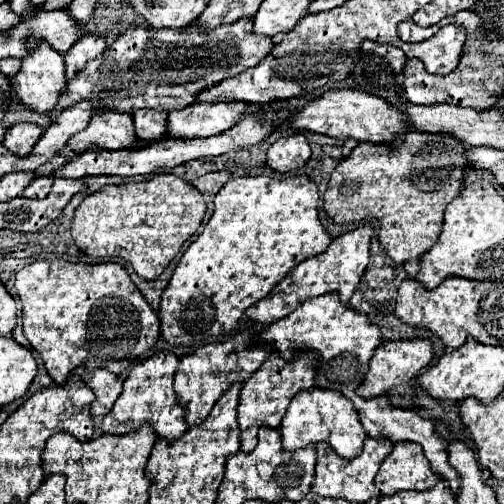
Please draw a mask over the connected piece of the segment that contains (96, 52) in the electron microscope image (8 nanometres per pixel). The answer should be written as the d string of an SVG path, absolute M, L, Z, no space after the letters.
M84 35L80 37L66 53L64 53L64 63L66 63L66 79L74 79L88 61L100 57L104 53L104 39L96 35Z

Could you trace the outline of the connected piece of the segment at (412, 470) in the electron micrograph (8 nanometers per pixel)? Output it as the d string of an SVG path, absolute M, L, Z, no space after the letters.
M410 441L394 443L392 453L382 461L380 471L374 479L382 495L392 495L400 489L424 491L434 487L438 481L440 475L432 471L422 447Z

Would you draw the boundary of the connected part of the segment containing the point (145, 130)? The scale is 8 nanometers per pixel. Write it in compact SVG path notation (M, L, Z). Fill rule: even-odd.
M136 109L132 113L134 117L134 127L138 139L144 141L158 141L164 139L164 123L168 119L166 111L156 111L156 109Z

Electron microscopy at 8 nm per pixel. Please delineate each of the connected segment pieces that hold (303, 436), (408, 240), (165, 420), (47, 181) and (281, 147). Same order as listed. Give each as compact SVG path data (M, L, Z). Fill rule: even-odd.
M320 387L300 391L296 399L292 399L280 423L280 433L282 433L282 447L288 451L324 441L340 457L346 457L346 459L358 457L362 453L364 439L368 437L368 433L364 431L356 415L356 409L352 407L352 403L348 403L348 397L344 397L340 391L330 391L330 389L320 389Z
M412 129L392 143L360 141L332 171L324 193L324 211L336 223L378 219L380 243L394 263L418 259L438 241L444 209L462 189L466 149L454 135Z
M160 351L148 359L138 361L124 381L122 395L114 403L112 411L104 417L102 431L114 433L114 435L116 433L130 433L146 421L154 427L158 437L164 437L168 441L174 441L180 435L184 435L184 431L188 429L186 409L184 409L184 405L180 405L178 395L172 387L176 367L178 367L178 357L170 351Z
M34 177L30 185L22 191L22 197L28 199L44 199L52 187L52 177Z
M304 133L280 137L268 149L268 167L280 173L288 173L298 169L310 159L310 143Z

